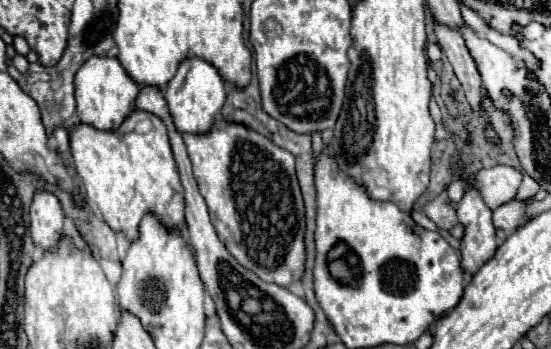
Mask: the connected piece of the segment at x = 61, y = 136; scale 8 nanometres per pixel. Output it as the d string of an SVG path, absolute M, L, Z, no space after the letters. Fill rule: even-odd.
M57 126L57 128L53 130L53 138L55 138L55 142L57 142L59 152L67 152L67 150L69 150L69 132L67 132L63 126Z

